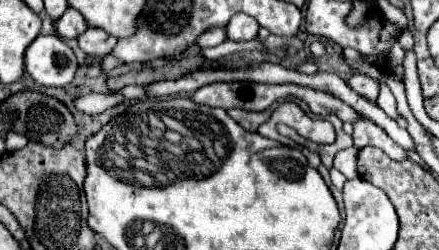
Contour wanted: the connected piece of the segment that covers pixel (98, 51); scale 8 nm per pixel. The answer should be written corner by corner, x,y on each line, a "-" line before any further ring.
88,27
80,37
78,37
78,45
86,55
92,57
106,57
114,45
116,45
116,37
108,35
106,31
100,31
96,27

